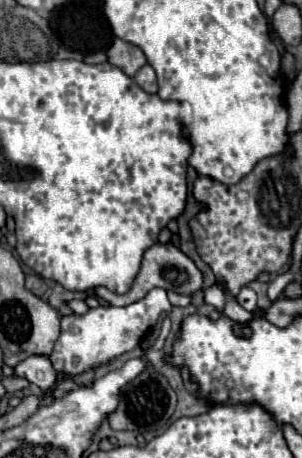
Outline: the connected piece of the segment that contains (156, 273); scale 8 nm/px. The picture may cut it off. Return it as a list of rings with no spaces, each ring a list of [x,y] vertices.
[[[155,243],[145,255],[143,255],[143,263],[141,263],[141,269],[135,277],[135,283],[131,287],[129,293],[125,295],[115,295],[113,291],[109,291],[107,287],[97,287],[95,289],[95,295],[97,297],[103,297],[109,305],[117,305],[117,307],[123,307],[123,305],[131,305],[135,301],[141,301],[151,289],[155,287],[161,287],[161,289],[167,289],[167,291],[175,291],[179,295],[187,295],[191,297],[195,291],[203,289],[203,275],[201,271],[195,267],[195,263],[185,255],[181,253],[177,247],[173,247],[171,243],[169,245],[161,245],[161,243]]]

